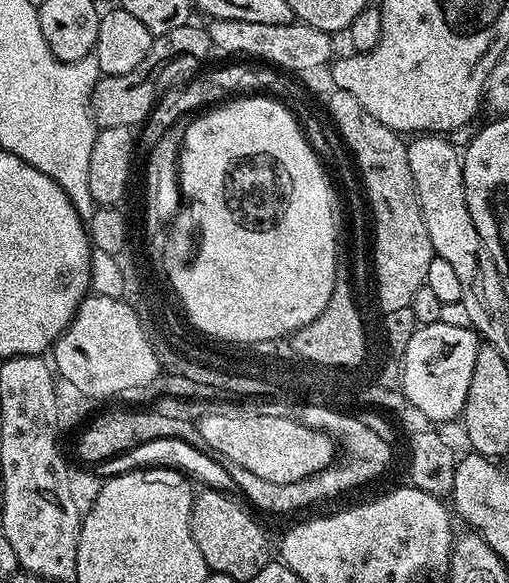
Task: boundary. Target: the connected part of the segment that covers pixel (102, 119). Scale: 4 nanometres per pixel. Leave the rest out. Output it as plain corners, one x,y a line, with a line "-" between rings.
195,25
173,28
173,32
158,35
152,41
149,56
145,56
145,60
141,60
141,64
137,64
133,72
100,77
95,91
91,94
91,113
95,115
96,127
142,127
160,96
166,90
188,81
198,71
195,69
213,54
213,47
206,29
202,25

